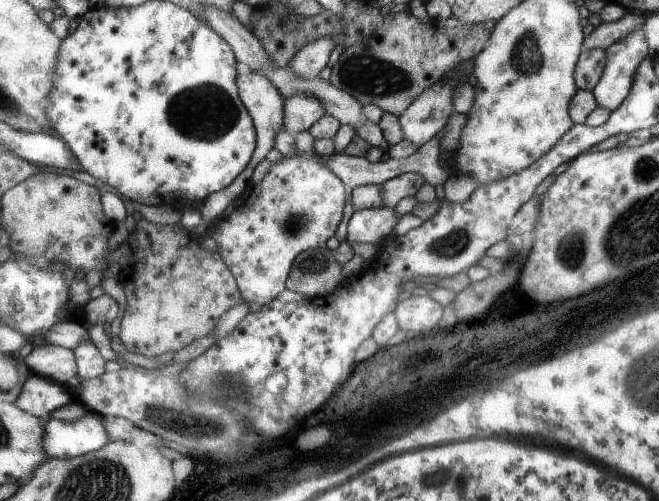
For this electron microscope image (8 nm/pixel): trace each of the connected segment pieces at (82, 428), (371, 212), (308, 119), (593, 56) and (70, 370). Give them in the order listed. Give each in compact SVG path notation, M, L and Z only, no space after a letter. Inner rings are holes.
M89 411L76 421L47 420L43 434L45 460L63 460L101 448L108 438L100 418L99 414Z
M379 207L372 209L361 209L353 211L348 219L346 228L346 239L349 242L369 242L369 244L375 244L383 237L391 234L393 227L397 224L400 216L397 216L394 207Z
M293 93L284 99L282 130L296 135L308 128L325 114L322 102L309 93Z
M600 48L583 49L573 69L577 89L591 91L597 84L606 63L606 54Z
M45 344L34 348L23 361L33 374L57 384L67 385L75 379L76 364L71 349Z

